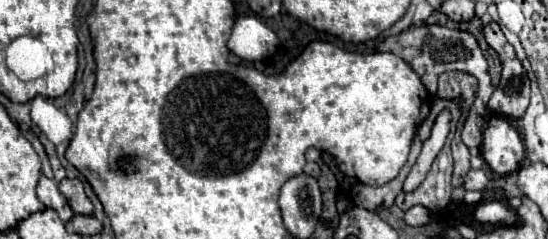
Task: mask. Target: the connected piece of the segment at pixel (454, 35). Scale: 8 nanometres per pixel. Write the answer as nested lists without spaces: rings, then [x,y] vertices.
[[[420,25],[420,27],[410,27],[406,31],[402,31],[400,35],[384,39],[384,43],[378,45],[378,51],[388,51],[388,53],[394,53],[394,55],[402,57],[420,75],[420,79],[426,85],[428,93],[436,93],[438,75],[444,73],[444,71],[472,73],[478,79],[478,93],[476,93],[476,101],[474,101],[474,105],[468,113],[468,119],[464,123],[462,141],[468,147],[480,147],[482,145],[482,131],[486,127],[486,113],[488,113],[486,103],[488,103],[494,87],[490,83],[486,57],[482,55],[480,45],[478,45],[478,41],[472,33],[460,31],[460,29],[448,29],[448,27],[442,27],[442,25]]]

